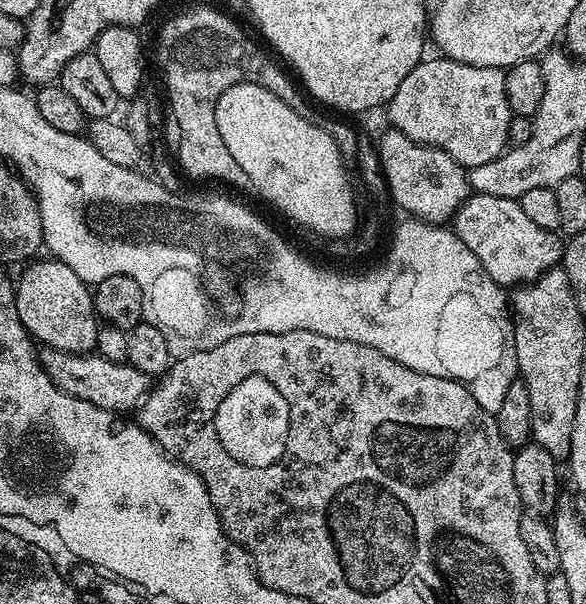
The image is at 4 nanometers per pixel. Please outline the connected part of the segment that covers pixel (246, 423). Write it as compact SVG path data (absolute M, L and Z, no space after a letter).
M242 386L242 390L238 390L238 394L230 396L222 404L220 414L218 414L218 432L220 432L226 448L236 458L250 462L250 464L268 464L280 454L282 444L284 444L286 404L270 388L266 388L264 394L250 394L246 388L248 386Z

